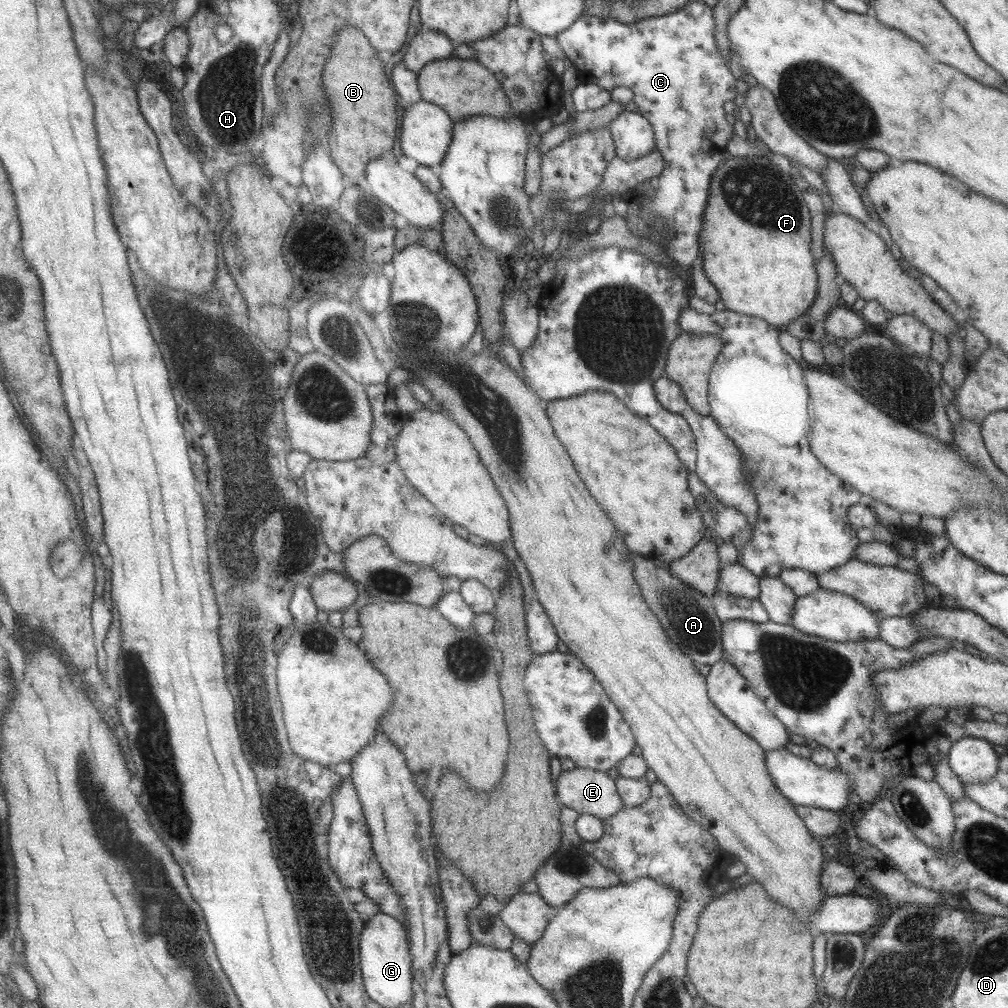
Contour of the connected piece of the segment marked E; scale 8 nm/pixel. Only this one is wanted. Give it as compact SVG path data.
M575 766L573 770L565 770L559 775L556 781L556 794L563 806L574 808L578 813L587 813L603 820L617 812L623 805L619 793L616 791L616 782L611 780L606 772L597 772L589 768Z

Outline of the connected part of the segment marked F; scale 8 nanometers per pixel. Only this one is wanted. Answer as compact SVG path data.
M764 152L759 156L725 155L725 162L710 176L708 197L702 212L701 246L703 271L716 288L725 309L756 316L778 328L801 316L817 296L817 276L810 247L810 218L802 191L789 173L782 172Z

